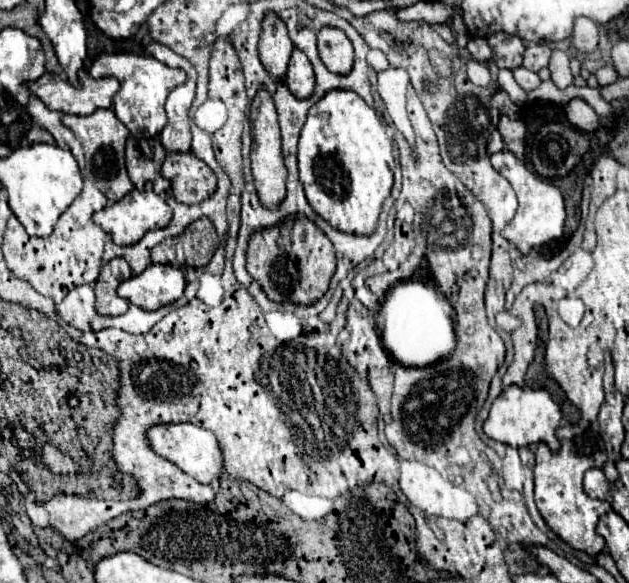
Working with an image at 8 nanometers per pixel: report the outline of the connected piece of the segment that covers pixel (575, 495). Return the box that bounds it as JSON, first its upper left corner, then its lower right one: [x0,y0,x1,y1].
[534,424,610,556]

